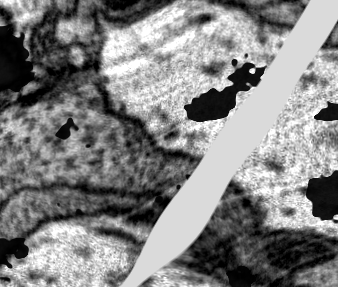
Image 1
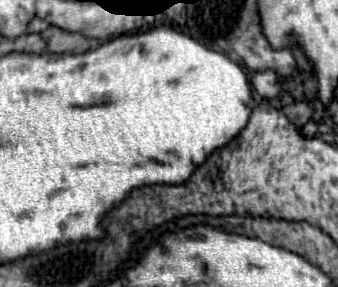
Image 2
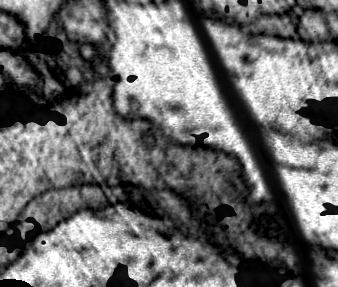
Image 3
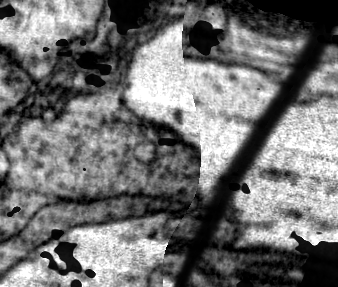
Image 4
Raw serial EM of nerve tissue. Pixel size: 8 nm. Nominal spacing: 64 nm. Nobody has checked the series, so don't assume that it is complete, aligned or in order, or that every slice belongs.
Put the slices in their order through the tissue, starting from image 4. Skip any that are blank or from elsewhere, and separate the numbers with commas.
4, 2, 1, 3

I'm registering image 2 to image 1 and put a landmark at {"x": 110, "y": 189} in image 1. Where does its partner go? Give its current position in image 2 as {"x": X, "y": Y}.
{"x": 231, "y": 213}

